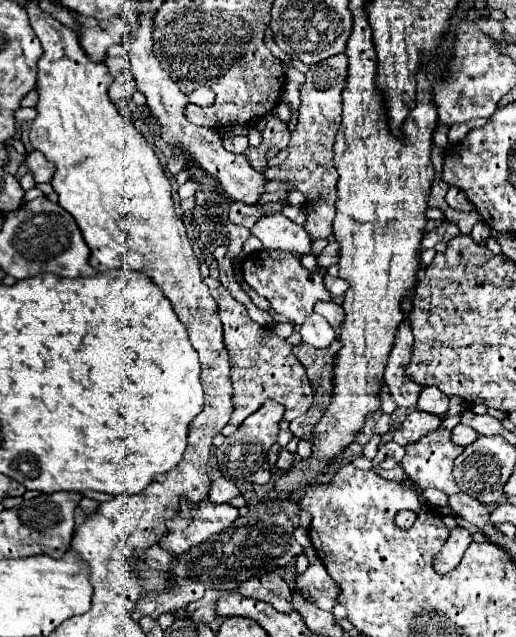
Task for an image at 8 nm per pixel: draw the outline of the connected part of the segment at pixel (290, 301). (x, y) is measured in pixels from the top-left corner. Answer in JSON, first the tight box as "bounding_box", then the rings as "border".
{"bounding_box":[242,249,332,325],"border":[[[266,249],[250,253],[242,263],[242,277],[258,295],[270,301],[270,307],[278,315],[284,315],[292,325],[302,325],[304,319],[312,313],[316,301],[332,299],[332,295],[324,289],[322,273],[304,269],[298,253],[266,251]]]}

